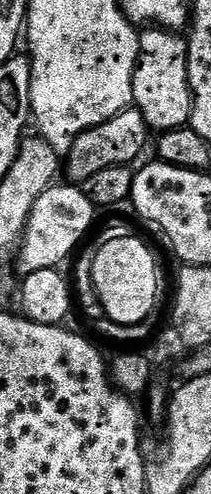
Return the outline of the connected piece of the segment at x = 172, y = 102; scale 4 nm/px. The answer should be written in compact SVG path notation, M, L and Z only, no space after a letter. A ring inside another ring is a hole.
M147 28L139 35L139 59L135 65L135 75L133 76L133 106L141 112L141 116L146 120L148 127L155 132L166 132L168 130L184 129L191 121L191 85L189 84L189 72L187 71L187 38L178 33L162 28Z

